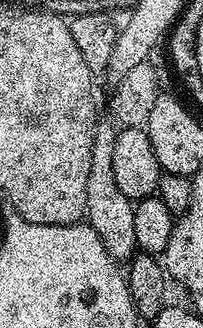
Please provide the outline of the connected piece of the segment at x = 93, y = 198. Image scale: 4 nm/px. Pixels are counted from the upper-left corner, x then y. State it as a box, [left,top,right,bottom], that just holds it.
[85,122,137,261]

